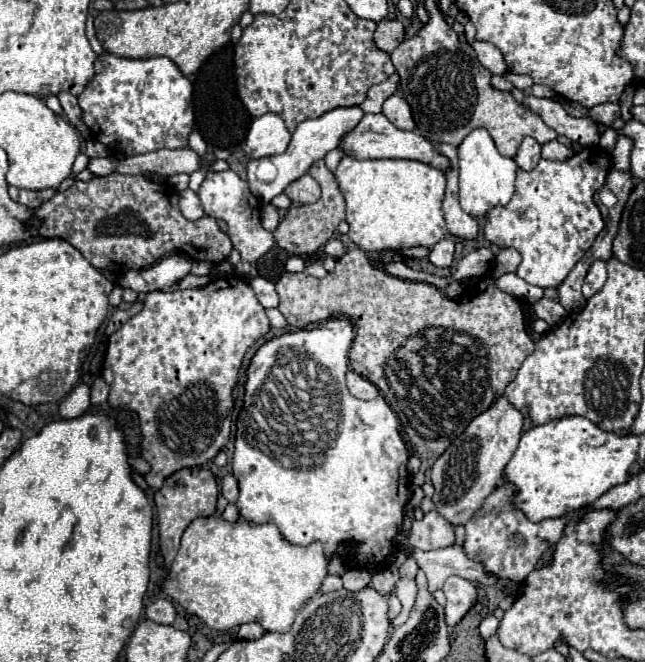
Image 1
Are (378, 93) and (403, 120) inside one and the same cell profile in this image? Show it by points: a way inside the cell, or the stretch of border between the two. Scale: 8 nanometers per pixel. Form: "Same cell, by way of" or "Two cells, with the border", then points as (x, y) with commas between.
Two cells, with the border (380, 116), (380, 114), (382, 113), (384, 102), (390, 96), (392, 96), (392, 94), (398, 92)

